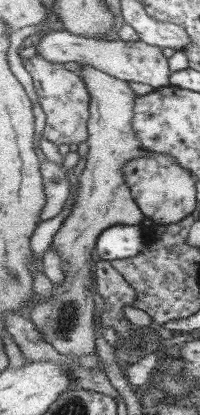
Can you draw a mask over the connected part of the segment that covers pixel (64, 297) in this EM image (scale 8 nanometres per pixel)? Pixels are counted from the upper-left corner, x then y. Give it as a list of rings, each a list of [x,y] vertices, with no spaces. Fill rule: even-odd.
[[[81,64],[80,74],[91,94],[91,119],[89,120],[89,147],[86,164],[80,176],[79,188],[72,212],[64,220],[54,236],[52,246],[60,255],[64,283],[54,285],[53,296],[38,297],[30,305],[30,319],[43,335],[44,341],[51,343],[60,353],[82,357],[96,353],[94,337],[94,295],[90,292],[92,257],[94,247],[105,229],[115,225],[136,225],[146,217],[140,209],[122,168],[149,153],[149,149],[139,138],[133,119],[137,109],[138,93],[130,83],[99,70],[90,64]]]

